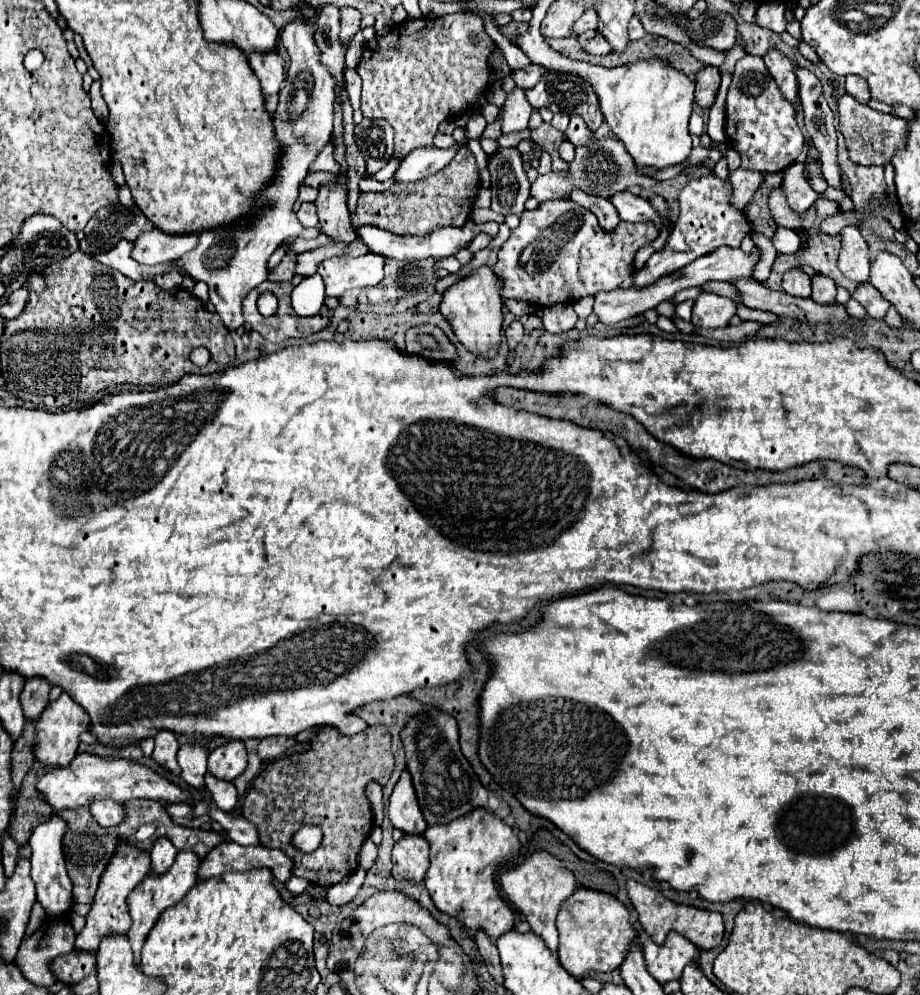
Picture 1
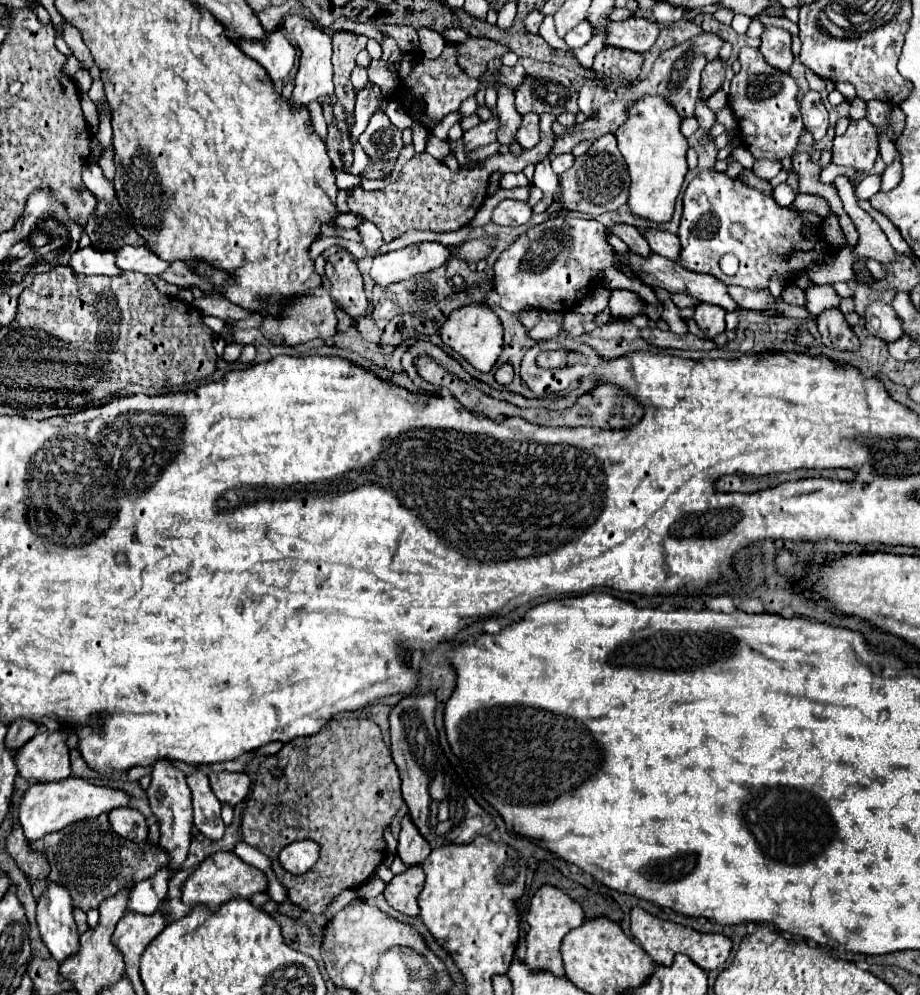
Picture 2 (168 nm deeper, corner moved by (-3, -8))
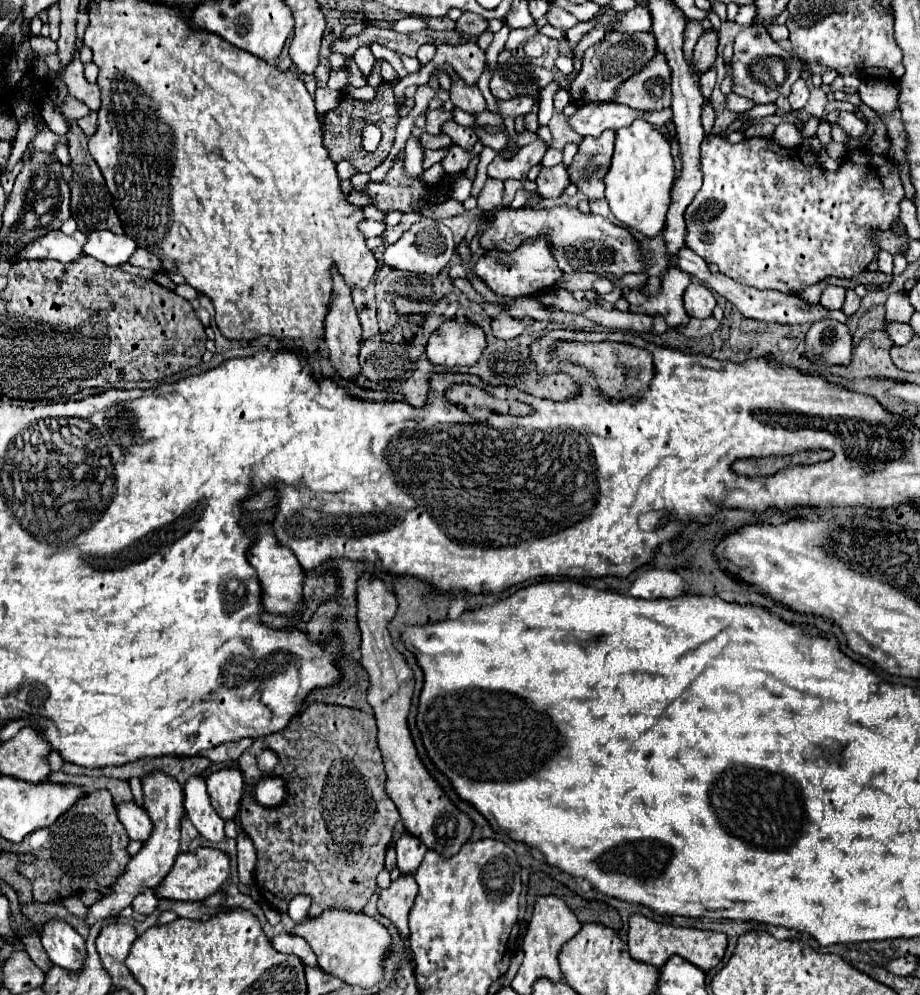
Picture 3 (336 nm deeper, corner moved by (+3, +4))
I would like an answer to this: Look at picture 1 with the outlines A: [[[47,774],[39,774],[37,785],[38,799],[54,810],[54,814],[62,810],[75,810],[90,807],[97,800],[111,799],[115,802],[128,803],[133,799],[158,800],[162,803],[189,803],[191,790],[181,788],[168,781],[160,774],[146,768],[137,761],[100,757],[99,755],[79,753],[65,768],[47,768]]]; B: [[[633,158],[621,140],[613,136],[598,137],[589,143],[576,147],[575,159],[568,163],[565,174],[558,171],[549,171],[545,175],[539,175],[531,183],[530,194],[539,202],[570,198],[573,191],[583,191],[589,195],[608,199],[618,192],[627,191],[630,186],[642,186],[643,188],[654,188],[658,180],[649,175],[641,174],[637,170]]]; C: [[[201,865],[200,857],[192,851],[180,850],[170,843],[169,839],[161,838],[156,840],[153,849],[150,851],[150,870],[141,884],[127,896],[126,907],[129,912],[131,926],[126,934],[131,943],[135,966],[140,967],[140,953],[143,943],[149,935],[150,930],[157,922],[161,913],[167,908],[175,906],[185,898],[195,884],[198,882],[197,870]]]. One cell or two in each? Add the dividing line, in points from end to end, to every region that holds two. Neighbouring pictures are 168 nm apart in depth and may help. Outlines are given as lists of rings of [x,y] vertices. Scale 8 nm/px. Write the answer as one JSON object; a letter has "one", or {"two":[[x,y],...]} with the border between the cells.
{"A":"one","B":"one","C":{"two":[[178,851],[173,863],[163,874],[148,875]]}}

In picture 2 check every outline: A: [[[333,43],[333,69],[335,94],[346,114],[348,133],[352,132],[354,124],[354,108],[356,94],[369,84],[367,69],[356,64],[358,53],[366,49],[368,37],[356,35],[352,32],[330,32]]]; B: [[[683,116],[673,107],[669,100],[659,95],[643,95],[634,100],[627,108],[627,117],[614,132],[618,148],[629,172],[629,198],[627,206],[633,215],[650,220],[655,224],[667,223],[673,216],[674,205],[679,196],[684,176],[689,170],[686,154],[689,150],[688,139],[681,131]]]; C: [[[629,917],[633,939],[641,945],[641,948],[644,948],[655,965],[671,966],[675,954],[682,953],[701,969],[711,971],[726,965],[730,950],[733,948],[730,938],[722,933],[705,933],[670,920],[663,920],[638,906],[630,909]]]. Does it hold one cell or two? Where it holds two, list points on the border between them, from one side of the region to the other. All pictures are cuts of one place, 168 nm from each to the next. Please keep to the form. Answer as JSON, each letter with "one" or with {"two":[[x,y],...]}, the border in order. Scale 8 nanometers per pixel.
{"A":{"two":[[356,64],[350,73],[350,81],[356,93]]},"B":"one","C":"one"}

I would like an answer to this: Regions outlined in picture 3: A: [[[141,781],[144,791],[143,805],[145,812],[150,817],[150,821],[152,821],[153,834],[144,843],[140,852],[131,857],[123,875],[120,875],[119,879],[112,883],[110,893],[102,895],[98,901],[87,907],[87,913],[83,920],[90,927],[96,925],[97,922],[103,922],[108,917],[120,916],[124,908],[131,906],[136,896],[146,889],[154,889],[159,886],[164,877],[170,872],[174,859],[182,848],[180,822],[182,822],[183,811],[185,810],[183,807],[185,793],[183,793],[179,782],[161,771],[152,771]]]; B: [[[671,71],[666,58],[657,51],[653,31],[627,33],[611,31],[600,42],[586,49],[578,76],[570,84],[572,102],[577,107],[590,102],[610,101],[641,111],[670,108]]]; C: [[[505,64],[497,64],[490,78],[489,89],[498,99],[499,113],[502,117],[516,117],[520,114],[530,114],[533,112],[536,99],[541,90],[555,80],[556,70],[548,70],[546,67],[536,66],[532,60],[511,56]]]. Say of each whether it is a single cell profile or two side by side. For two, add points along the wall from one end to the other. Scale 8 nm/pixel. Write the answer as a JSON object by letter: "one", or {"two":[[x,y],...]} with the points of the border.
{"A":"one","B":{"two":[[657,51],[638,73],[631,75],[617,88],[616,100]]},"C":{"two":[[535,100],[529,95],[516,95],[512,98],[498,101]]}}

